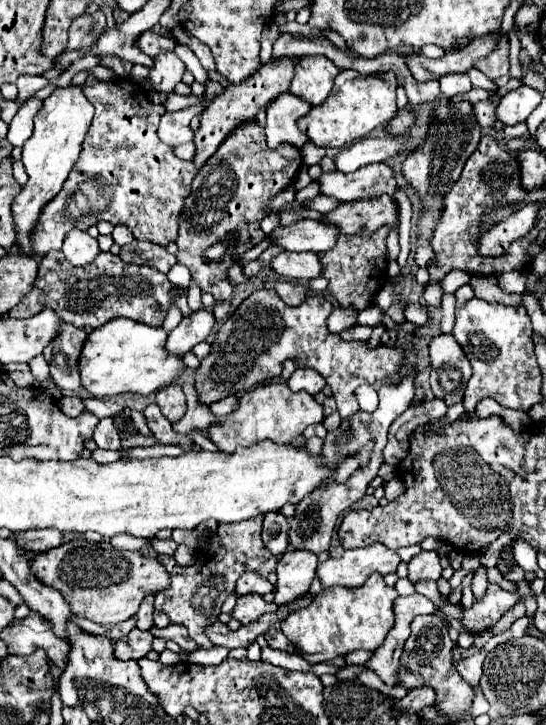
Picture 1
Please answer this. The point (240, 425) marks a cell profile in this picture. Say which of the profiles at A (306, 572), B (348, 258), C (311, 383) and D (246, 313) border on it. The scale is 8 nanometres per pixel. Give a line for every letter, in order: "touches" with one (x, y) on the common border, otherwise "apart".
A: apart
B: apart
C: touches (297, 391)
D: touches (259, 384)

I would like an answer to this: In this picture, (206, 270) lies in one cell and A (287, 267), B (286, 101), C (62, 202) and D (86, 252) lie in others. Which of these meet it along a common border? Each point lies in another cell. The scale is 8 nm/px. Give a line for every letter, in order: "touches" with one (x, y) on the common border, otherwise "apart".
A: apart
B: touches (279, 145)
C: touches (183, 205)
D: apart

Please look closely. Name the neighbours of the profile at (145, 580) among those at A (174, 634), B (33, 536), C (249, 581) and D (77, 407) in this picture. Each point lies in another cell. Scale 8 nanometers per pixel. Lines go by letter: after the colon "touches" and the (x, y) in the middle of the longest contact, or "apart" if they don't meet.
A: apart
B: touches (49, 549)
C: apart
D: apart

